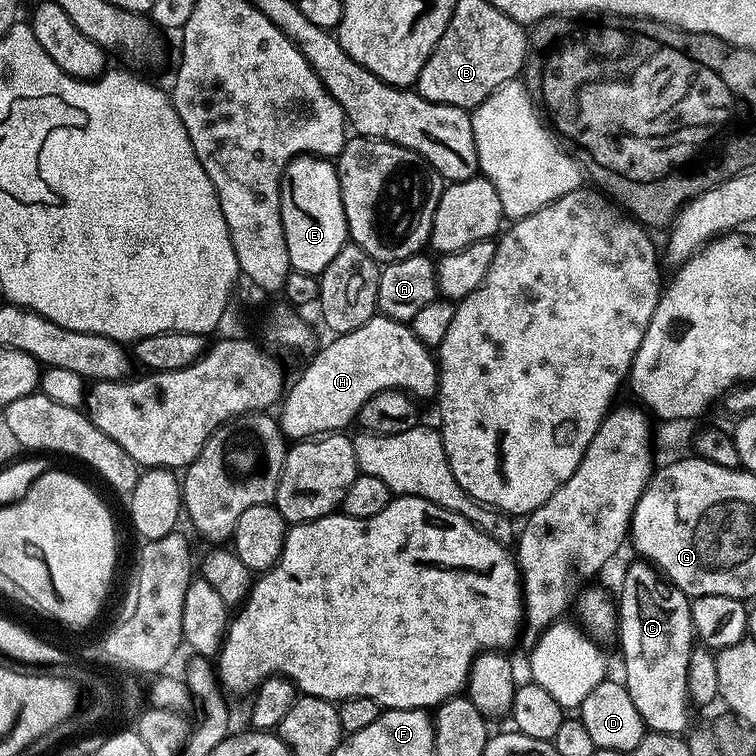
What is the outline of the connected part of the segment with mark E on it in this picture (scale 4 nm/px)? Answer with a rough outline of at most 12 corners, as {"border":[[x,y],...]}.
{"border":[[299,154],[280,183],[294,272],[319,277],[349,243],[331,159]]}

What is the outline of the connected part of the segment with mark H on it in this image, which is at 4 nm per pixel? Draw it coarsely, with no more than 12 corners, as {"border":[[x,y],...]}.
{"border":[[375,314],[291,381],[289,441],[339,433],[380,392],[437,395],[437,361]]}

